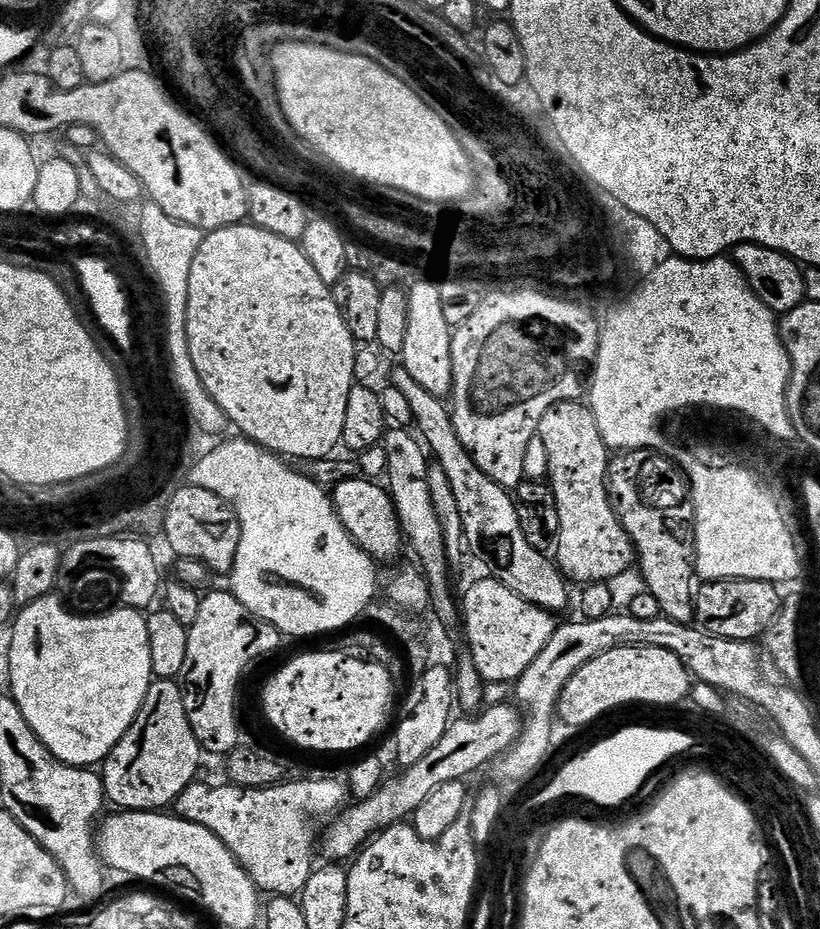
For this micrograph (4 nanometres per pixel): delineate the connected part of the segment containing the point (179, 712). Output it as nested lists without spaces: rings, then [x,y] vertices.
[[[153,679],[150,690],[146,694],[146,698],[142,702],[142,706],[138,710],[138,714],[134,718],[134,722],[130,726],[130,730],[126,730],[126,734],[114,746],[114,750],[108,755],[107,760],[103,761],[102,779],[104,781],[104,794],[109,801],[116,803],[115,807],[120,810],[130,812],[158,812],[175,805],[177,798],[182,794],[182,790],[186,790],[188,784],[193,783],[197,779],[196,771],[200,768],[200,756],[202,757],[202,749],[198,738],[194,738],[194,730],[190,730],[190,718],[186,718],[186,706],[184,705],[184,695],[176,680],[157,680]]]

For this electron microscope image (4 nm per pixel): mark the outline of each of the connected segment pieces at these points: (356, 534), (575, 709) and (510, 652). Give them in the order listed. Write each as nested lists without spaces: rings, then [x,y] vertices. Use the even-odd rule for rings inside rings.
[[[357,478],[347,480],[331,489],[330,499],[342,526],[352,535],[352,541],[373,561],[392,560],[400,552],[402,531],[396,516],[395,503],[389,495],[389,489],[379,488],[372,480]]]
[[[619,648],[586,662],[566,682],[560,695],[558,716],[572,728],[584,728],[623,704],[680,704],[689,696],[690,673],[670,650]]]
[[[485,576],[484,579],[474,583],[465,592],[464,600],[462,596],[460,610],[470,644],[468,652],[473,656],[482,679],[490,684],[492,682],[509,682],[510,684],[519,680],[522,673],[525,672],[526,666],[530,666],[530,663],[534,662],[538,654],[545,649],[558,627],[557,620],[554,620],[555,615],[551,611],[544,610],[524,600],[491,576]]]

